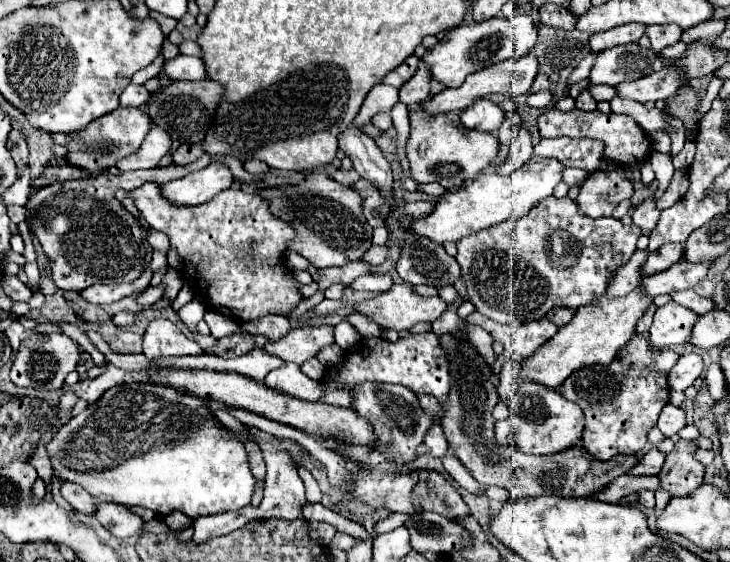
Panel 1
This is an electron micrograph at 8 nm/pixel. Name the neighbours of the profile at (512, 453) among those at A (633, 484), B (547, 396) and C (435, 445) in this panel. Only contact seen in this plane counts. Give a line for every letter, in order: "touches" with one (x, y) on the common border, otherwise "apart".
A: touches (608, 483)
B: touches (547, 454)
C: touches (444, 435)

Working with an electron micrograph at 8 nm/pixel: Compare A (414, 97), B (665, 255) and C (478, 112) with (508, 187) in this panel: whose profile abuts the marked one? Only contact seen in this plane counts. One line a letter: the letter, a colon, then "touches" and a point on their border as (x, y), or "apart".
A: apart
B: apart
C: apart

